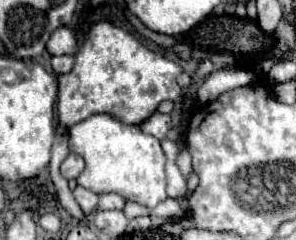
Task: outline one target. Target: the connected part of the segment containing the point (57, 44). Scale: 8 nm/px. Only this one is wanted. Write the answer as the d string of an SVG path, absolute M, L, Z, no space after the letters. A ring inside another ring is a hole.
M69 27L55 29L49 43L47 43L47 51L51 55L75 55L78 51L75 33Z

